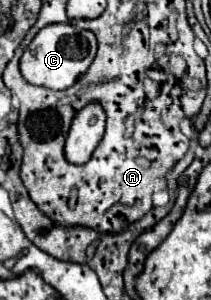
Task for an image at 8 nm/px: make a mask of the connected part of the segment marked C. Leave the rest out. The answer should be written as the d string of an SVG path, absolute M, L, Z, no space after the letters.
M48 24L28 44L20 58L20 72L26 82L46 86L50 90L70 88L92 64L96 56L96 38L92 32L78 32L72 24Z

